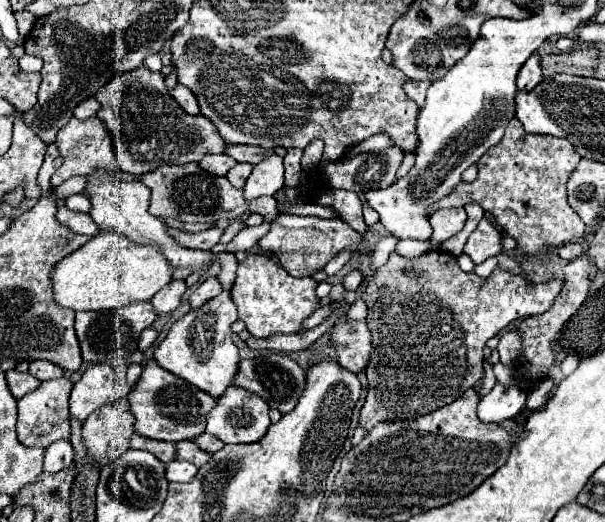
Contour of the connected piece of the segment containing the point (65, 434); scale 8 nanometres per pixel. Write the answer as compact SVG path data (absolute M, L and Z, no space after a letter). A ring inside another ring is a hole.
M64 376L58 380L42 382L34 392L26 394L18 400L18 440L24 446L48 448L52 442L60 438L70 438L70 420L68 420L68 398L70 398L72 382Z

